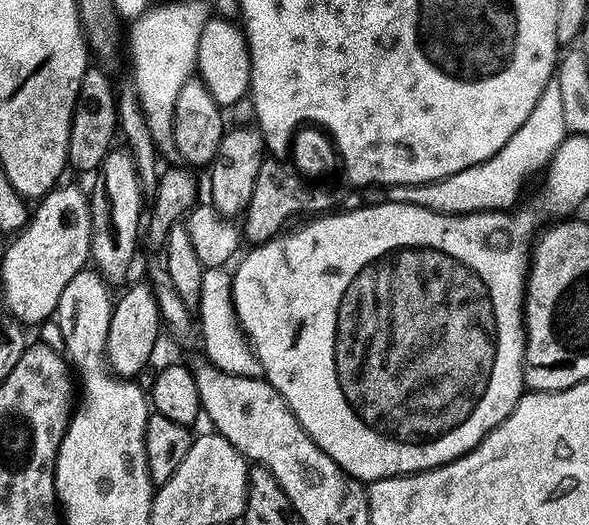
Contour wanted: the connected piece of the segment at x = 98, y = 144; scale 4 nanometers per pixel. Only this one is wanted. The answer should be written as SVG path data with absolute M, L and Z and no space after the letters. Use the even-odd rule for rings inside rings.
M89 67L82 75L82 83L78 87L78 99L72 112L70 123L70 139L68 140L68 165L80 173L95 174L106 155L114 148L112 141L118 137L117 124L117 90L110 78L100 67Z

